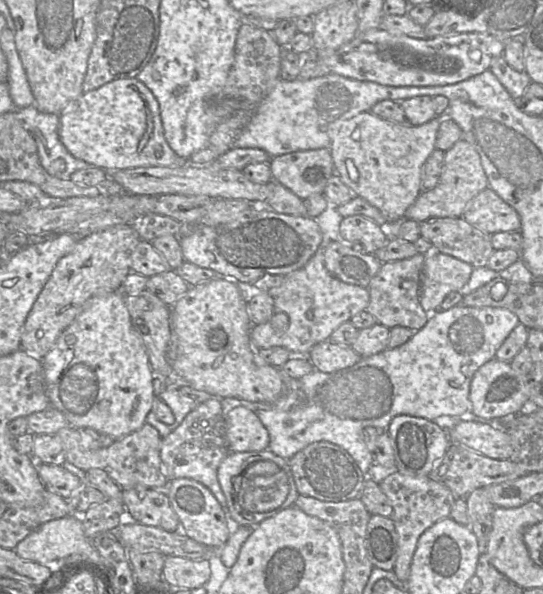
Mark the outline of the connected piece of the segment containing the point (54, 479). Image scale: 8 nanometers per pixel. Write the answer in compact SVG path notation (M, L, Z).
M38 463L36 469L45 489L64 499L70 497L81 484L81 480L62 465Z

